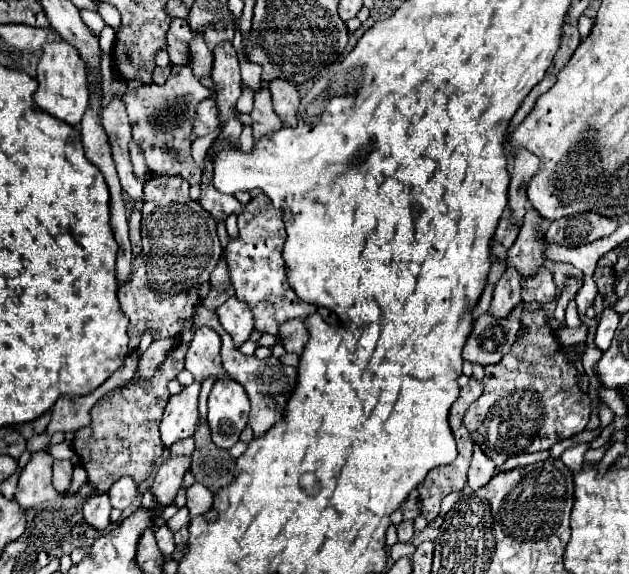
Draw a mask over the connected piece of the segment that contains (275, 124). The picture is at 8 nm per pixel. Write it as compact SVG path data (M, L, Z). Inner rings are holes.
M262 85L256 93L254 93L254 109L250 113L252 117L252 129L254 129L254 139L268 135L272 131L278 131L282 127L280 117L274 113L272 109L272 99L270 99L270 91L266 85Z

